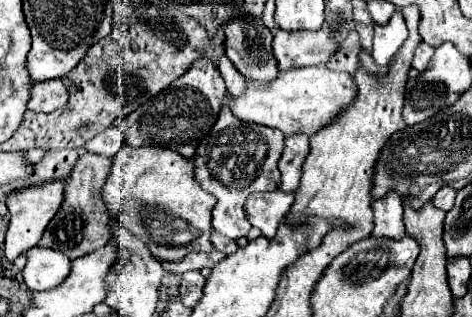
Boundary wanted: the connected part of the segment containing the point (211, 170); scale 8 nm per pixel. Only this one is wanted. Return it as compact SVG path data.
M225 103L219 119L209 137L205 137L193 157L195 163L195 179L199 185L217 197L217 205L213 209L213 229L223 233L229 239L245 237L251 229L243 213L243 203L253 191L279 189L281 173L277 163L283 151L283 133L279 129L271 129L257 123L247 123L237 119L229 105Z

